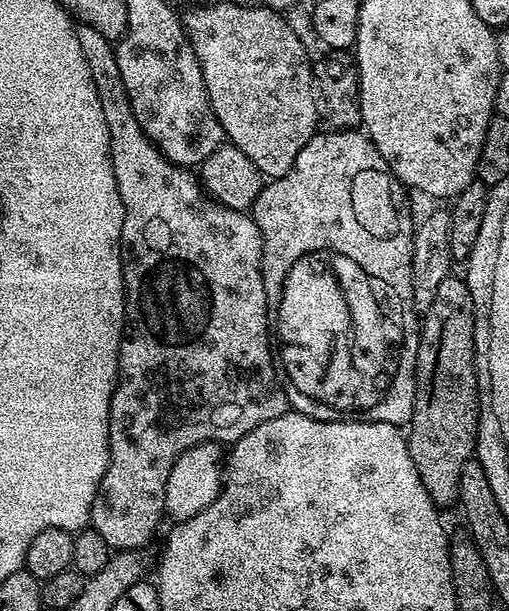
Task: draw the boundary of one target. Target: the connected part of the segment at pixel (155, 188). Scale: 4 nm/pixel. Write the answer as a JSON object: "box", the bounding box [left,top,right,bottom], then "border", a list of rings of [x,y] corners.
{"box":[77,24,290,551],"border":[[[79,24],[77,26],[80,39],[80,51],[84,54],[84,63],[88,63],[88,71],[92,71],[92,83],[96,83],[96,95],[100,95],[100,108],[104,111],[104,123],[108,123],[110,136],[110,158],[116,175],[118,200],[124,207],[124,219],[120,222],[120,276],[126,286],[126,323],[121,326],[118,342],[118,379],[113,382],[110,394],[110,465],[102,474],[102,481],[95,488],[94,502],[88,511],[89,524],[97,533],[104,535],[104,543],[108,543],[114,551],[142,551],[149,543],[150,536],[164,520],[165,488],[169,472],[178,456],[189,448],[203,444],[205,441],[233,443],[239,441],[248,431],[260,427],[260,423],[268,423],[268,419],[276,419],[290,409],[290,400],[282,390],[282,382],[276,379],[276,357],[272,352],[272,334],[270,316],[266,306],[266,292],[262,282],[262,236],[260,227],[249,212],[240,209],[229,209],[217,201],[204,195],[199,178],[187,166],[173,165],[158,146],[147,137],[140,127],[136,115],[132,111],[132,103],[124,91],[124,83],[120,79],[120,69],[116,67],[114,58],[115,46],[96,27]]]}

